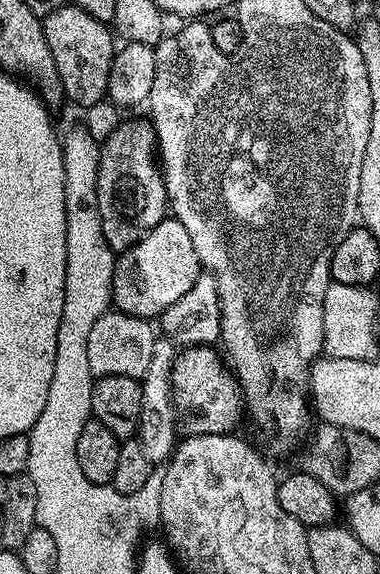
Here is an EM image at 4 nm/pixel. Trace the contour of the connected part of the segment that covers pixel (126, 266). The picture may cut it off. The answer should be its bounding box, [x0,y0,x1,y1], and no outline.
[111,215,200,318]

